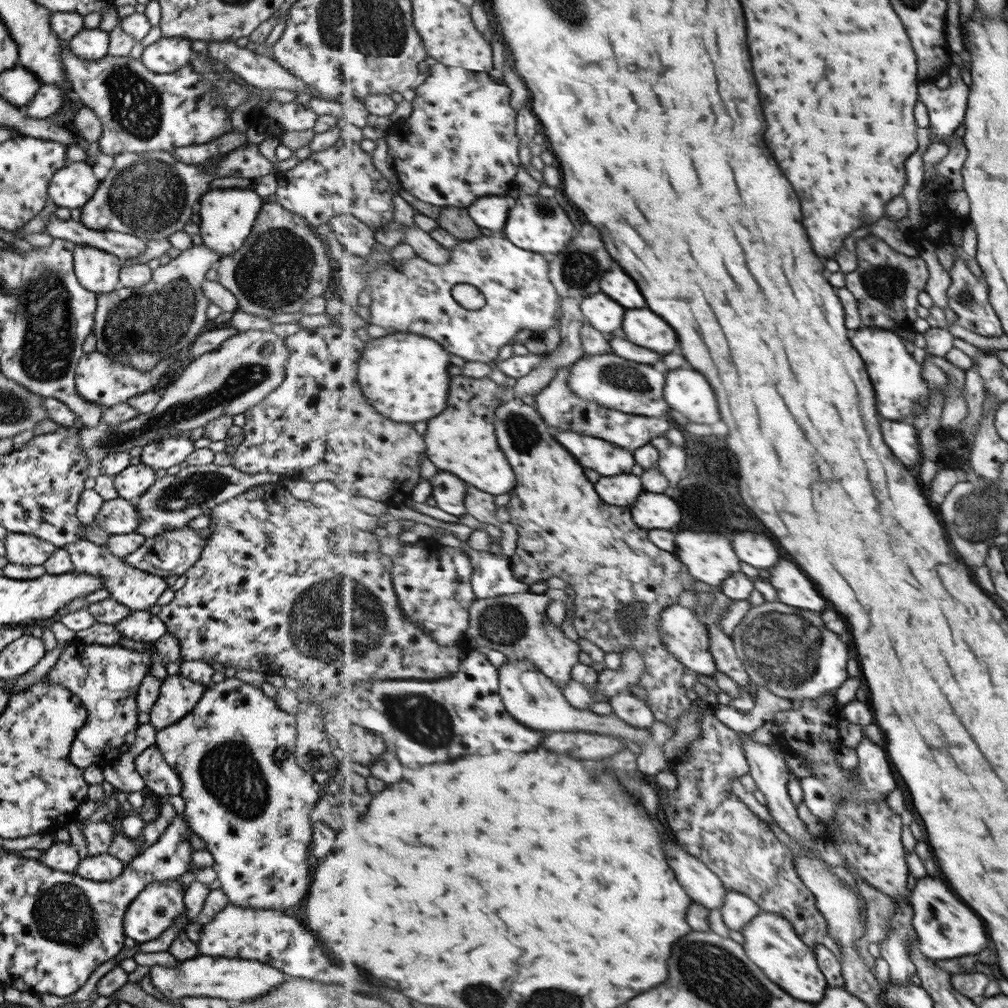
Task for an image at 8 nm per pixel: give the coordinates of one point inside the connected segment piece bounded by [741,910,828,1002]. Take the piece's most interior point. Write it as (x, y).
(774, 944)

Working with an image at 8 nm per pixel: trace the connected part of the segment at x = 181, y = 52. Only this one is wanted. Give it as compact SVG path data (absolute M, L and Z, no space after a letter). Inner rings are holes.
M159 38L144 47L141 64L153 74L170 74L190 63L194 52L187 38Z

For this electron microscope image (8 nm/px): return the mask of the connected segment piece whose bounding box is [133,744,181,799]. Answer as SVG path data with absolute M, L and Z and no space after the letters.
M154 744L133 760L133 768L143 779L147 792L162 799L181 790L179 775L169 767Z

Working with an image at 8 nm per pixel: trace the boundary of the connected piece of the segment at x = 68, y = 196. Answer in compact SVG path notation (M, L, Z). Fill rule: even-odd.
M68 163L53 173L46 193L58 207L80 209L95 192L98 181L90 164Z

